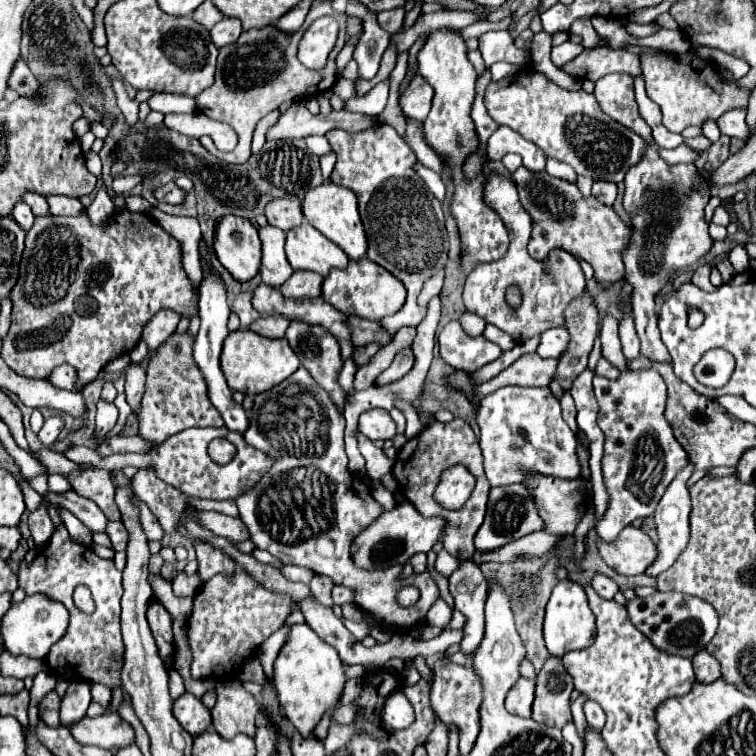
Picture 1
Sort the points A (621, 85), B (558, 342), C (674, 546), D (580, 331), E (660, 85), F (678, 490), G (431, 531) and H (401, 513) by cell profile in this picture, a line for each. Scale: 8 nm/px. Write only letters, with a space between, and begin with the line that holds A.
A
B
C F
D
E
G H

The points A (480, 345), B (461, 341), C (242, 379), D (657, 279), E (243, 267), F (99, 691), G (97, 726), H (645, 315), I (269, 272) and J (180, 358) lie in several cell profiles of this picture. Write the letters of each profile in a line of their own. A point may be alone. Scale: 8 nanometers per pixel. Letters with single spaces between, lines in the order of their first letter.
A B
C
D H
E
F
G
I
J

